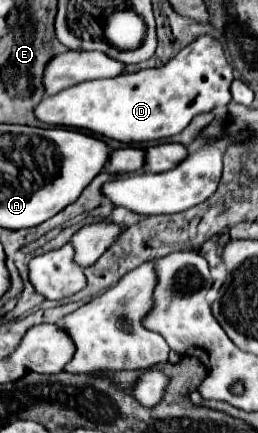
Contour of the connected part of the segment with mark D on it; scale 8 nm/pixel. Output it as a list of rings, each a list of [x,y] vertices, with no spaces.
[[[201,35],[163,67],[143,69],[139,73],[123,73],[113,79],[93,79],[71,85],[59,91],[57,95],[41,99],[41,105],[37,105],[33,113],[39,121],[47,125],[85,129],[95,135],[117,139],[121,143],[149,143],[181,133],[191,123],[191,119],[199,113],[213,111],[215,107],[225,107],[231,101],[231,93],[229,93],[231,81],[233,81],[233,67],[225,57],[223,45],[213,35]]]

